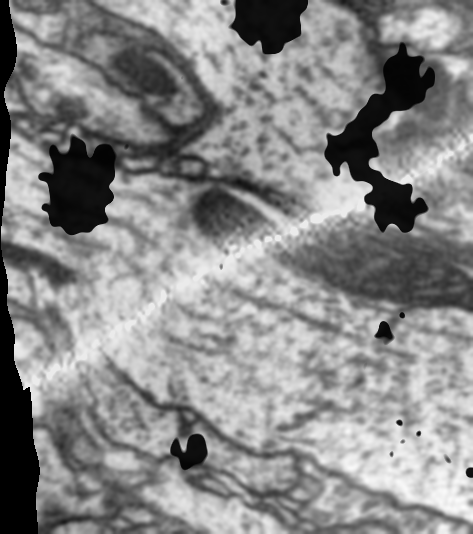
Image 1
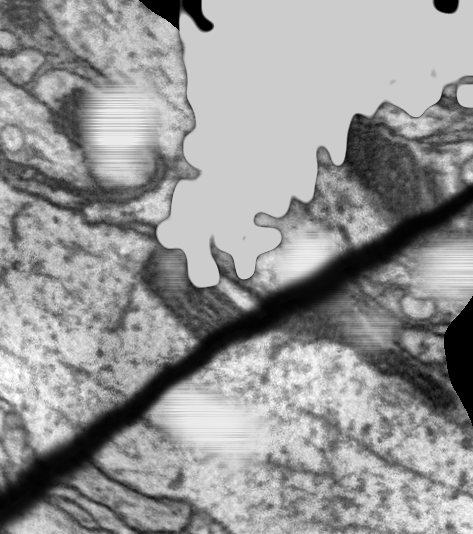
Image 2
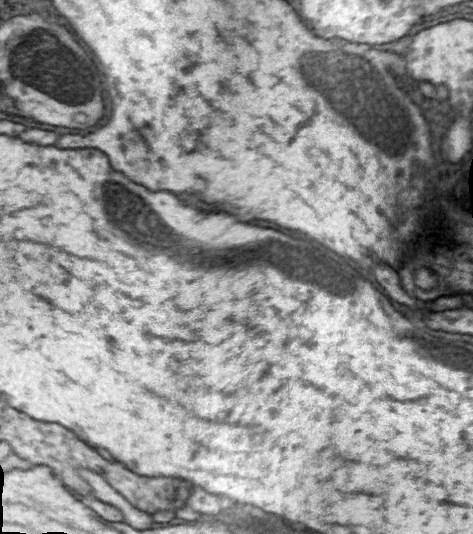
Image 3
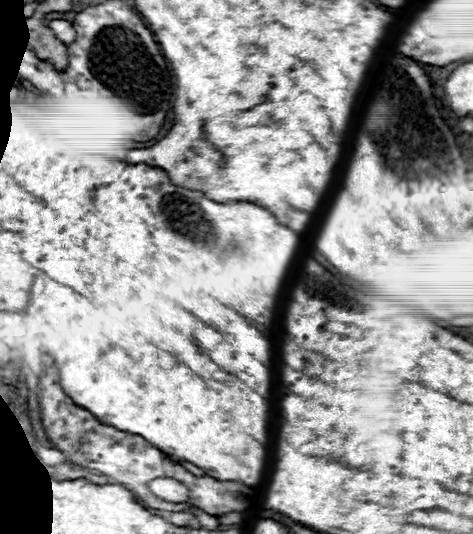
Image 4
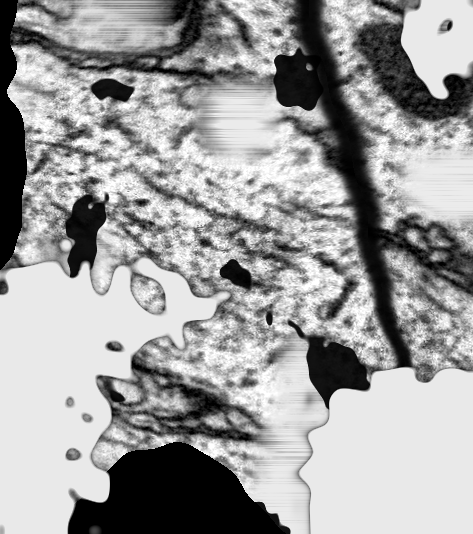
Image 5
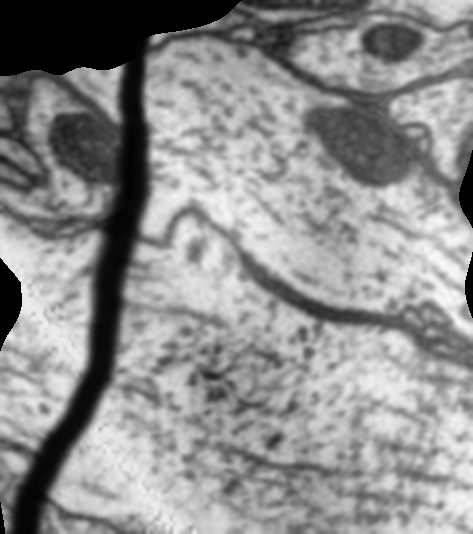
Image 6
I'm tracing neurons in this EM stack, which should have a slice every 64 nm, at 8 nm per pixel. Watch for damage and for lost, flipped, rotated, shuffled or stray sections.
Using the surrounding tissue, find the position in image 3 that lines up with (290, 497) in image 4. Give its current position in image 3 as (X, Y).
(260, 492)

